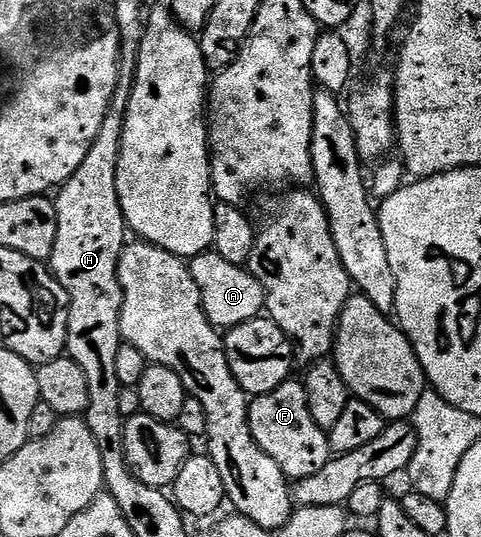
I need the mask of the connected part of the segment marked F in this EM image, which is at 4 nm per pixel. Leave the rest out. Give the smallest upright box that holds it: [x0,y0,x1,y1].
[247,380,333,479]

